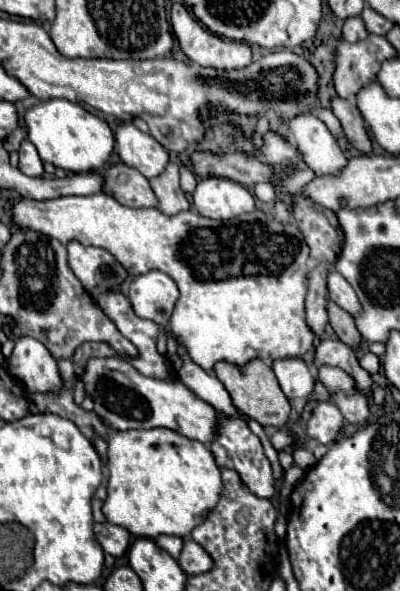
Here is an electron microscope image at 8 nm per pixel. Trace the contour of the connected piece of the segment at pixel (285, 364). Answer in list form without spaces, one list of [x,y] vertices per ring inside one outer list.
[[[276,359],[270,363],[284,395],[292,399],[306,399],[314,389],[314,377],[302,359]]]

